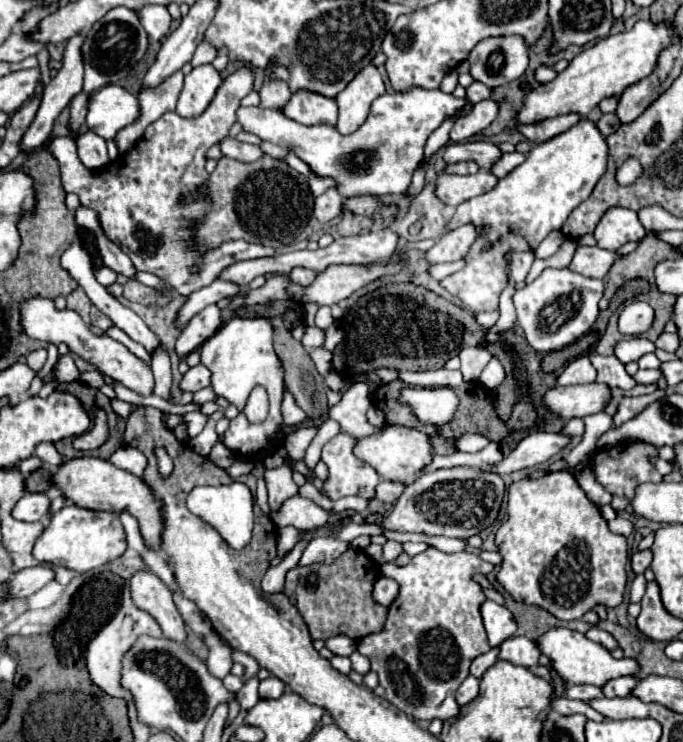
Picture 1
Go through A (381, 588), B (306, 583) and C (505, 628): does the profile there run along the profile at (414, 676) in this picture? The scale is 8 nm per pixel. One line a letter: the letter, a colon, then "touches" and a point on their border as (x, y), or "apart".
A: touches (398, 587)
B: touches (376, 632)
C: touches (484, 625)

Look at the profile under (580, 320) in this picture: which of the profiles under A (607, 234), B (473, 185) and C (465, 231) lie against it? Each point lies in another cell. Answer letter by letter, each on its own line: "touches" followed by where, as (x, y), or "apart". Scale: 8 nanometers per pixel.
A: apart
B: apart
C: apart

